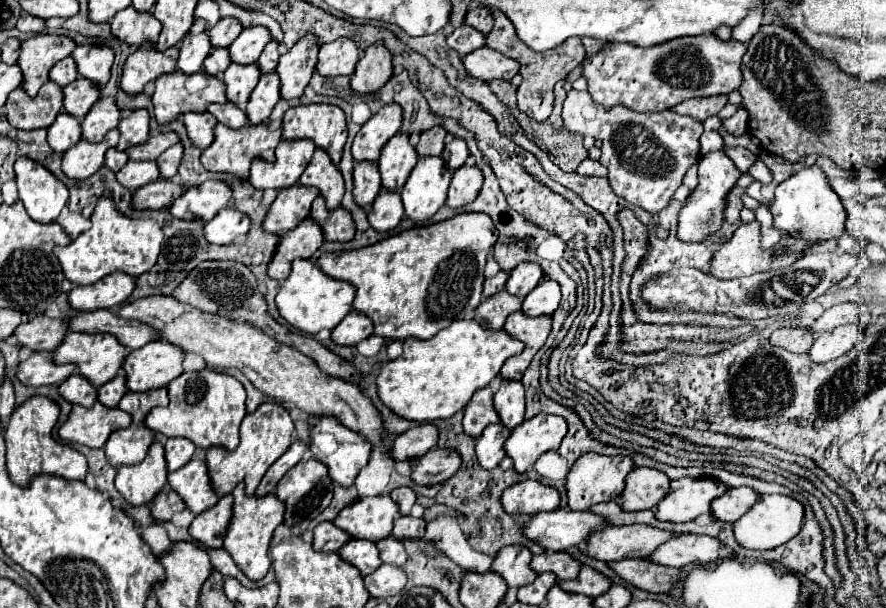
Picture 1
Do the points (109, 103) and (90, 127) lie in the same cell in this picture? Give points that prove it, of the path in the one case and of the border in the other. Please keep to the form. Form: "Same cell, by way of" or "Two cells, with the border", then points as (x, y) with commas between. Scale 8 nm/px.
Same cell, by way of (87, 126)

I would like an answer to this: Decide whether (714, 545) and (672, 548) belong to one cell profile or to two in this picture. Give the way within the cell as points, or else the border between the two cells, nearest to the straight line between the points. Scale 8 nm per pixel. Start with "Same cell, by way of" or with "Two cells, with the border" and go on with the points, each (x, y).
Same cell, by way of (713, 546)

